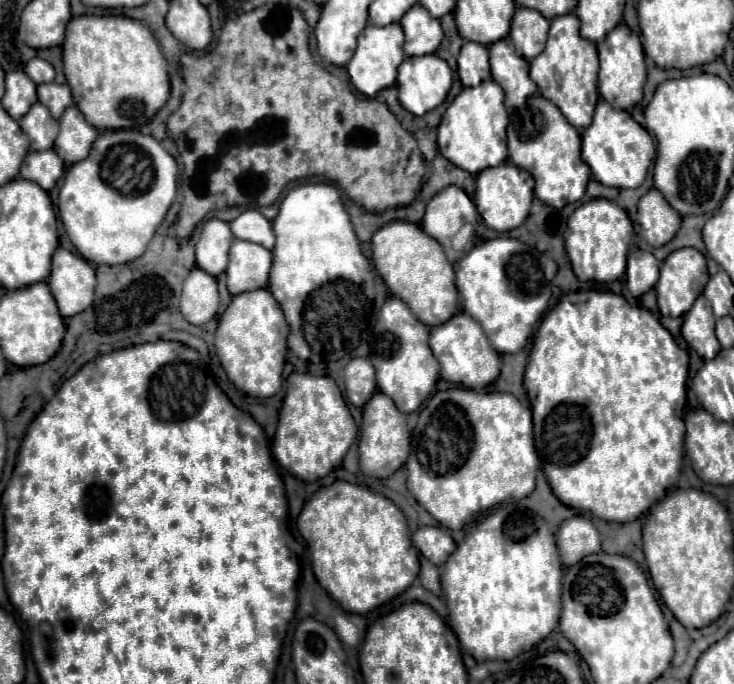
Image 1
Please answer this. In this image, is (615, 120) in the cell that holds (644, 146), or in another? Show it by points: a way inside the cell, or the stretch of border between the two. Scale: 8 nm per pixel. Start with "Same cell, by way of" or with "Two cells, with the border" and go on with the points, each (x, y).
Same cell, by way of (633, 130), (618, 127)

